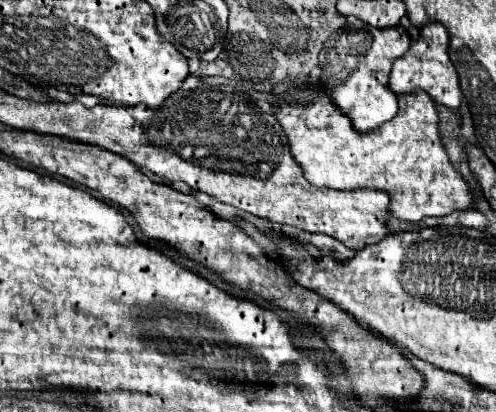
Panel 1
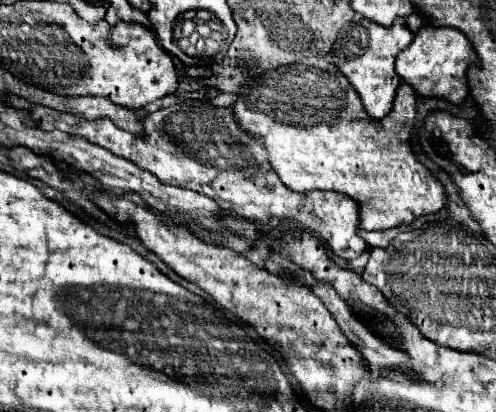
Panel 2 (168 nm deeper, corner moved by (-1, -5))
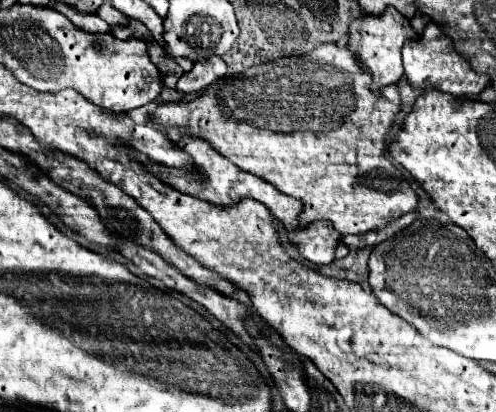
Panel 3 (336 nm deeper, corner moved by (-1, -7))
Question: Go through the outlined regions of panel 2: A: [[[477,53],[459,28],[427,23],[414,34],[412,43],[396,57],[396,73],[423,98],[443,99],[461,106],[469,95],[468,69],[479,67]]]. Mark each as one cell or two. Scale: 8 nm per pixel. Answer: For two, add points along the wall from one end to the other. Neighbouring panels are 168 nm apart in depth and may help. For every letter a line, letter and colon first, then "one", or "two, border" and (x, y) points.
A: one

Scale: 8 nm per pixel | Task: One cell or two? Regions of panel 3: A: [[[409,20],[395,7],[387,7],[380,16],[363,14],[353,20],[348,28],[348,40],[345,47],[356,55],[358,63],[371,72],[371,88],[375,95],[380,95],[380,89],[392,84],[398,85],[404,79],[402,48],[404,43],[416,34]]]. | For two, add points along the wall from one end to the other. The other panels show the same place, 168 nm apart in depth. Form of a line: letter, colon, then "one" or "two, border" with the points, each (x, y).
A: one

